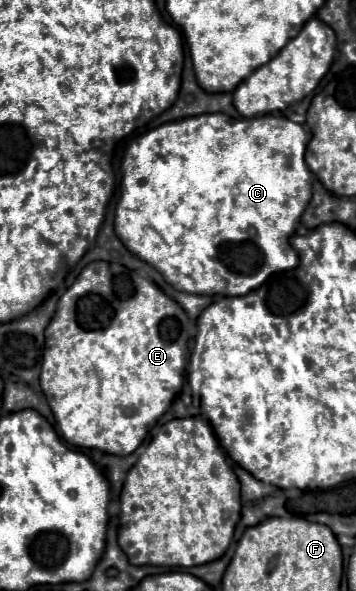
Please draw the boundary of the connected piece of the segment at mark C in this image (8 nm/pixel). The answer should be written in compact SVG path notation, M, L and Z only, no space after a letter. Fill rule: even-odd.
M212 113L160 125L124 147L122 197L116 207L114 231L130 253L150 263L178 291L246 295L272 273L298 265L290 235L312 197L312 173L304 163L308 141L310 135L302 125L274 114L234 119Z

